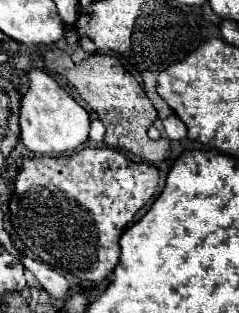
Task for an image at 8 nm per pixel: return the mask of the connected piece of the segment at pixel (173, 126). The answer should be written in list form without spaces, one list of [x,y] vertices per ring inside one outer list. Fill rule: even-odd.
[[[170,115],[168,119],[164,119],[164,133],[166,133],[168,139],[184,139],[186,127],[176,115]]]

